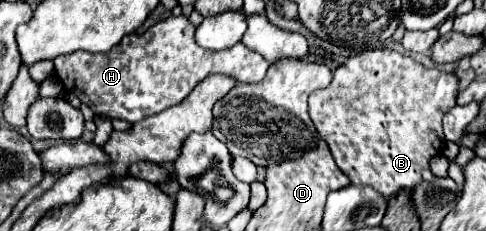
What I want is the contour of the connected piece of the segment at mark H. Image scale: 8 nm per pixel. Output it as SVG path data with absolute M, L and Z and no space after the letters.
M171 16L152 25L142 35L126 35L114 51L96 55L76 51L72 55L60 55L54 59L54 73L64 89L80 97L80 101L96 115L124 119L128 123L136 123L180 103L206 75L212 73L230 75L238 83L256 83L264 79L270 67L268 61L246 45L236 43L232 53L206 51L196 45L194 33L196 27L186 16Z

